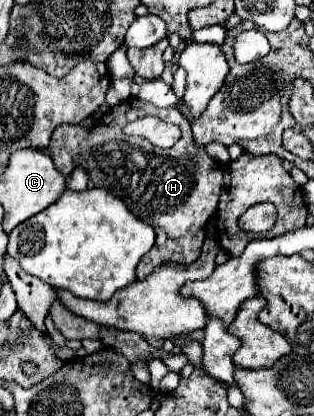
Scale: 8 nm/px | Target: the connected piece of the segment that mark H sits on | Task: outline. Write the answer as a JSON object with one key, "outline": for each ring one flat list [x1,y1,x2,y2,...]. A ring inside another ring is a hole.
{"outline":[[131,97,105,113,91,129,85,129,81,125,59,125,51,135,49,151,57,169,61,169,65,175,71,173,71,167,75,163,73,159,75,155,79,155,95,187,103,187,119,197,137,219,149,223,155,229,157,241,141,259,141,265,137,267,137,281,143,281,153,273,155,267,169,261,181,265,197,261,205,239,205,227,217,211,223,187,223,169,205,153,203,147,195,145,191,125,177,109,161,109,147,101],[163,111,167,111,169,121,175,123,183,133,183,137,171,149,161,149,145,139,127,137,123,133,123,127,129,121,147,115,163,117],[185,153,195,159,195,167,183,161]]}

